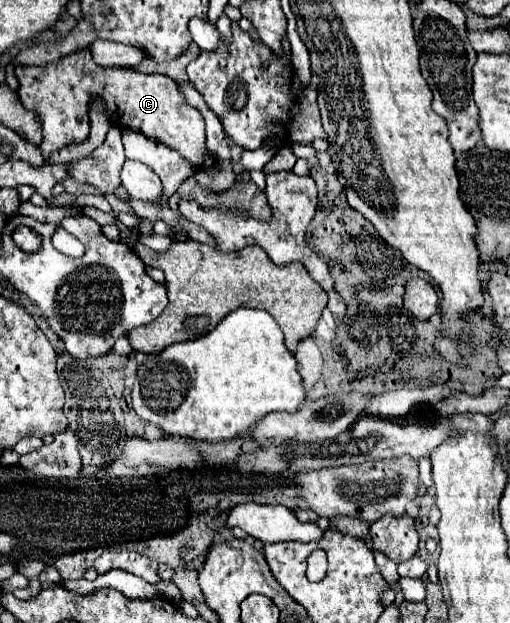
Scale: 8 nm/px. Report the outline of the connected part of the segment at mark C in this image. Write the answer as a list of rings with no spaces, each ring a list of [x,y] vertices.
[[[83,48],[57,64],[47,66],[17,66],[19,80],[19,100],[21,104],[39,116],[43,140],[39,150],[49,164],[49,156],[61,150],[67,144],[79,144],[87,140],[89,124],[89,104],[95,98],[101,98],[107,116],[113,124],[119,124],[121,130],[141,132],[147,138],[153,138],[173,150],[177,150],[185,160],[189,160],[195,170],[209,172],[215,168],[215,156],[205,146],[205,120],[197,108],[185,104],[183,96],[177,90],[177,82],[161,74],[143,74],[133,72],[131,68],[103,68],[93,62],[91,50]]]

